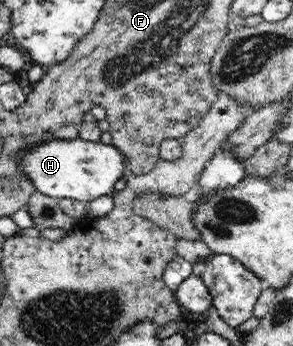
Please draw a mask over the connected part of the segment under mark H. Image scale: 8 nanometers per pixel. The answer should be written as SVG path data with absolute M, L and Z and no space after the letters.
M80 138L74 139L54 139L54 141L45 142L44 145L31 148L25 153L21 160L21 165L25 172L29 174L32 183L36 186L36 191L52 198L72 198L74 201L84 202L85 204L94 201L95 198L112 195L115 184L121 178L130 176L129 160L120 152L118 147L110 144L90 142Z

